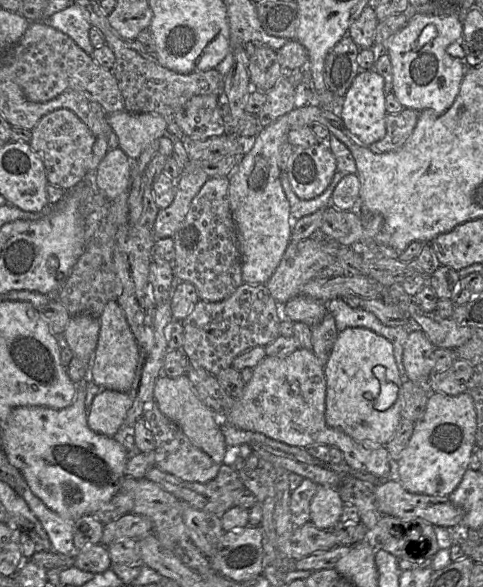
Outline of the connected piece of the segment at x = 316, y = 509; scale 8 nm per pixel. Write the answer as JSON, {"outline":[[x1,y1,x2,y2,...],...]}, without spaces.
{"outline":[[318,485,310,504,310,521,318,529,331,530,340,522,343,506,337,488]]}

